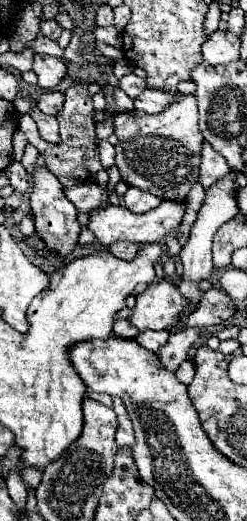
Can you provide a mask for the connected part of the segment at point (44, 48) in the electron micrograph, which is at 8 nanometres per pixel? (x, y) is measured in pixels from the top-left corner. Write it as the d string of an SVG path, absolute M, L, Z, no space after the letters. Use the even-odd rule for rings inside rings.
M39 34L39 36L37 36L33 42L29 42L25 48L31 50L31 52L35 52L35 54L47 54L47 56L55 56L55 58L61 58L61 56L63 56L63 50L65 50L65 48L61 48L61 46L57 44L57 40L51 40L51 38L43 36L43 34Z

